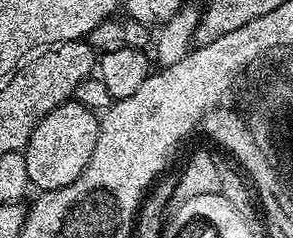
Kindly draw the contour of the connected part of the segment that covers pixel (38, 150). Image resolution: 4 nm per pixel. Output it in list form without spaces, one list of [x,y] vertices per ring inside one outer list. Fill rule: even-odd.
[[[69,102],[59,104],[50,114],[46,114],[46,118],[42,118],[42,122],[36,124],[30,142],[23,151],[26,168],[29,170],[29,178],[36,188],[37,186],[40,187],[40,190],[65,188],[71,184],[76,184],[83,177],[84,168],[90,162],[90,158],[96,149],[96,143],[100,138],[102,124],[99,119],[96,121],[96,116],[97,113],[93,109],[82,104]]]

